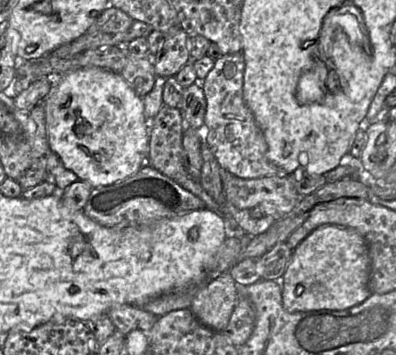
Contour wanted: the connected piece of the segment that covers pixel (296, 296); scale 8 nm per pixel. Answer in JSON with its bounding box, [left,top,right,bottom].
[281,225,370,313]

